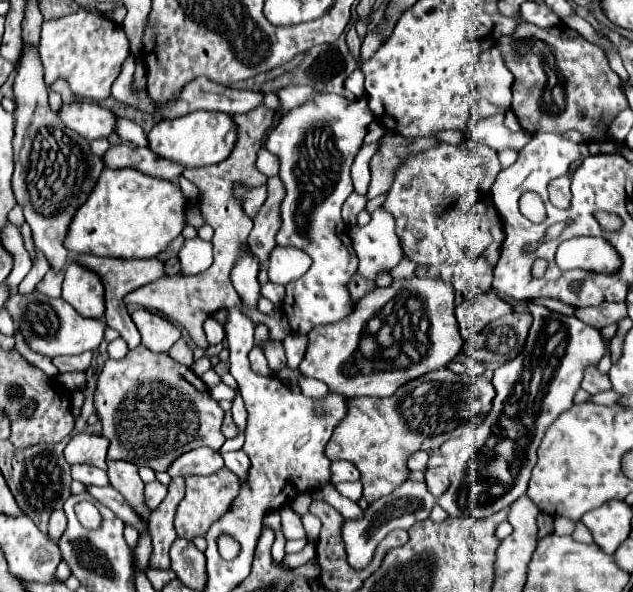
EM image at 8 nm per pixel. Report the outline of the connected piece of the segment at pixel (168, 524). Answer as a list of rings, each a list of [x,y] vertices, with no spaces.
[[[174,477],[168,485],[168,495],[166,499],[152,511],[150,519],[150,535],[152,535],[152,567],[154,569],[170,569],[170,557],[168,549],[172,541],[176,539],[174,531],[174,515],[180,499],[184,497],[184,479]]]

